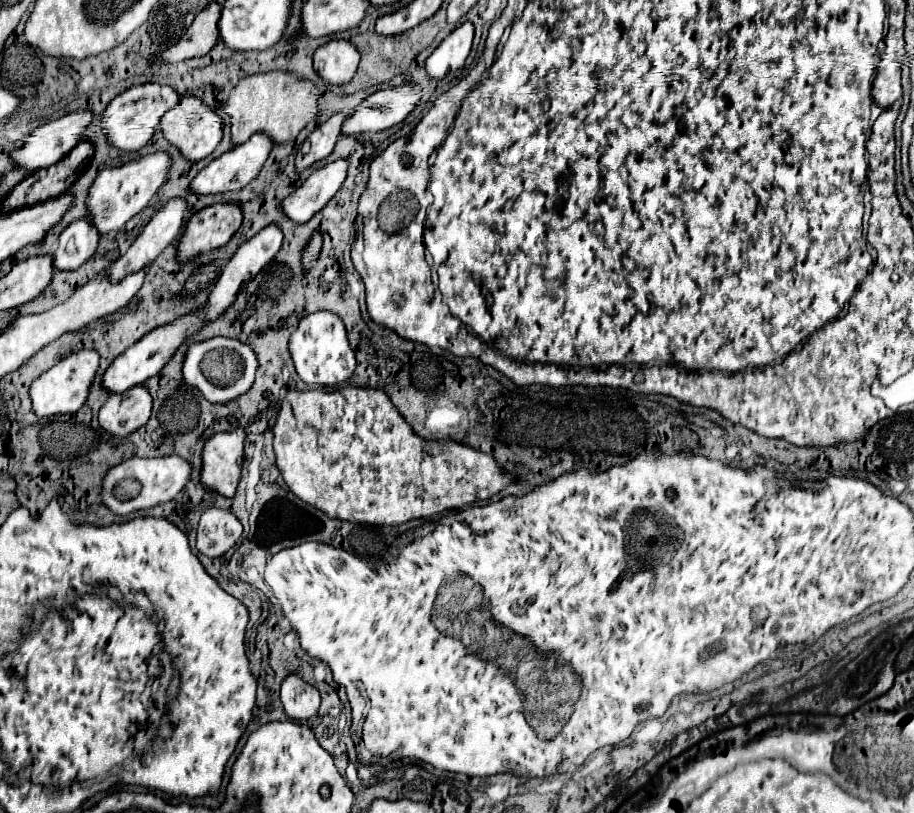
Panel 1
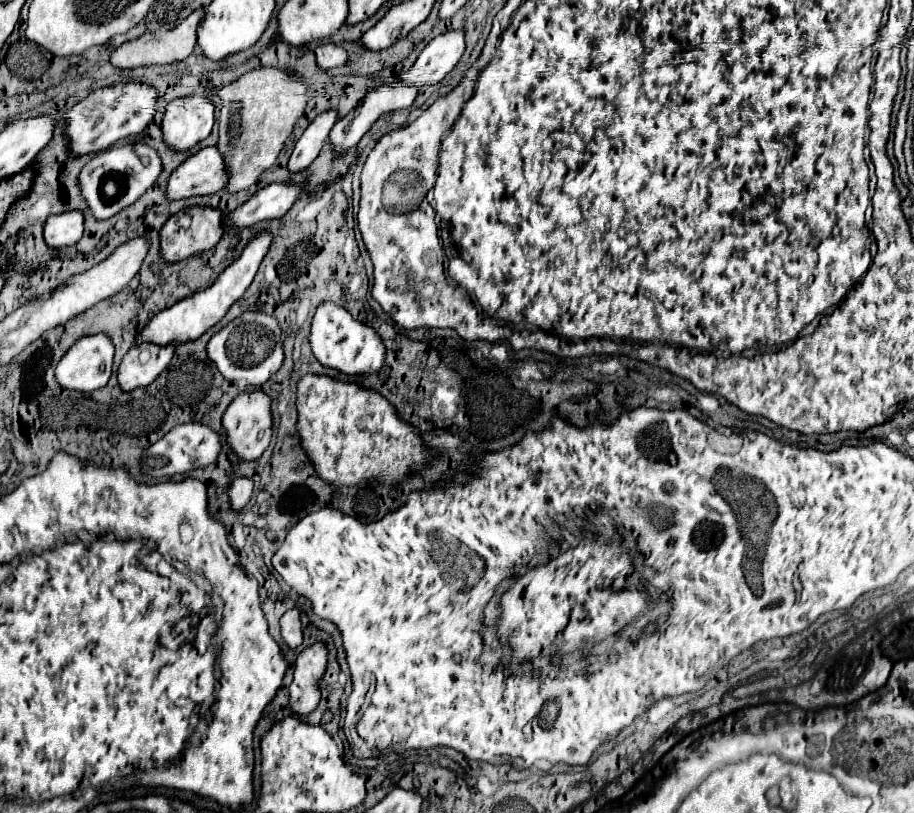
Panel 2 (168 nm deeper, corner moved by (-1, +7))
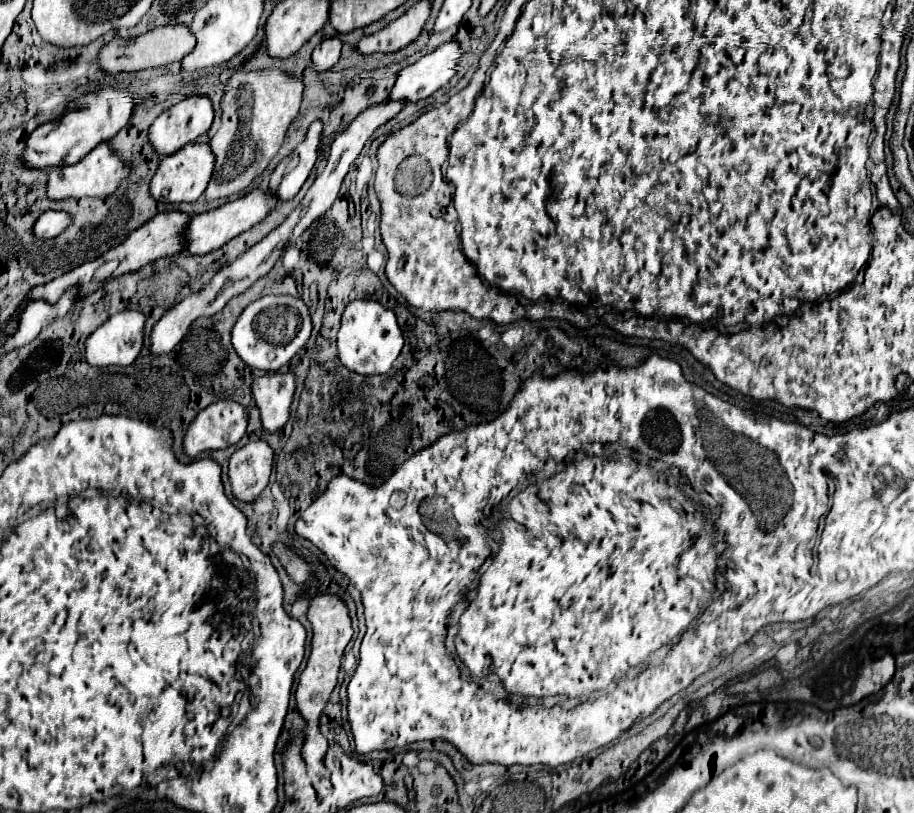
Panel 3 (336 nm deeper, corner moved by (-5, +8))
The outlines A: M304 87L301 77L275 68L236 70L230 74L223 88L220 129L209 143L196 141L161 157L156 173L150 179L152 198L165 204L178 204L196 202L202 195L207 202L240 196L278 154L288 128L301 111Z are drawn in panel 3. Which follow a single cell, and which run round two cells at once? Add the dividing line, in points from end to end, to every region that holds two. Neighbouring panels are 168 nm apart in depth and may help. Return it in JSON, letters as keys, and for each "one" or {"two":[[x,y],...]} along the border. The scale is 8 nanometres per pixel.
{"A":{"two":[[209,143],[209,149],[214,156],[214,160],[211,176],[205,186],[204,194]]}}

